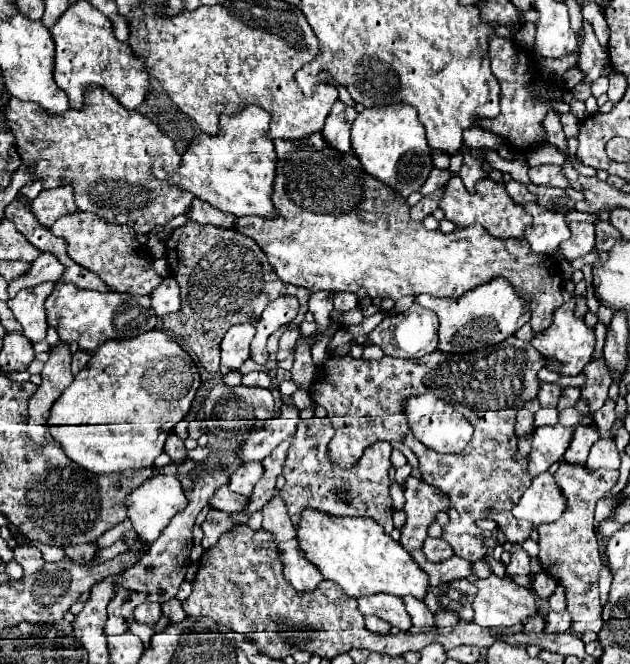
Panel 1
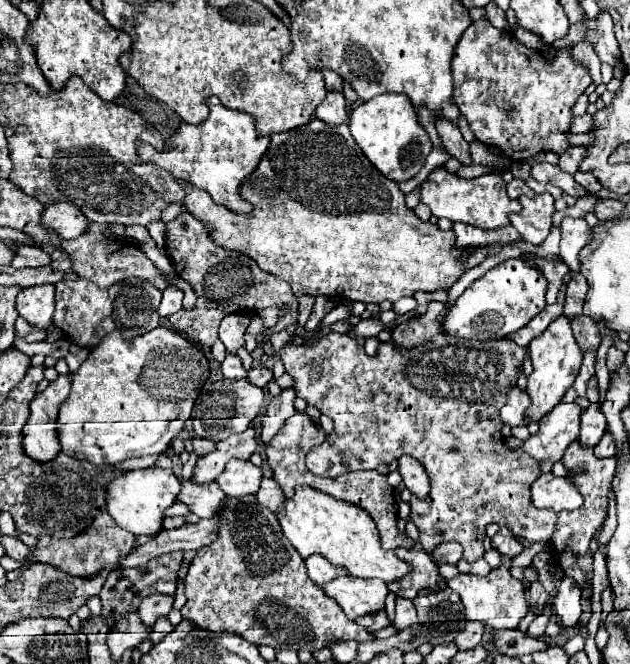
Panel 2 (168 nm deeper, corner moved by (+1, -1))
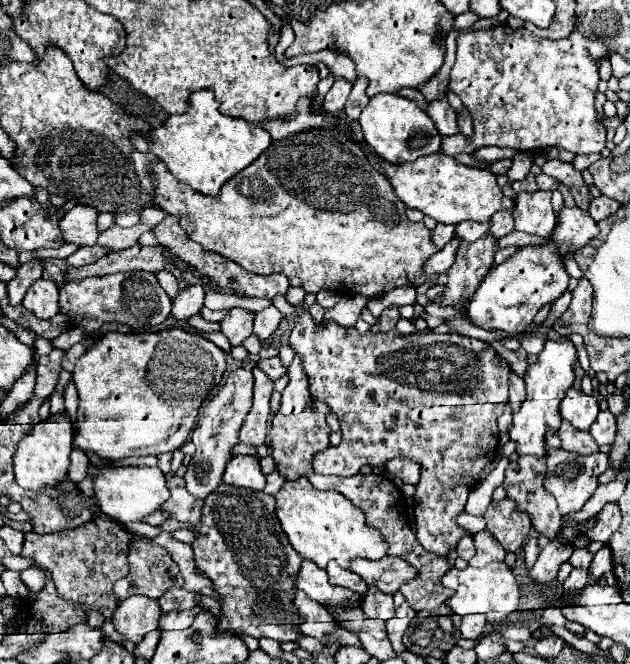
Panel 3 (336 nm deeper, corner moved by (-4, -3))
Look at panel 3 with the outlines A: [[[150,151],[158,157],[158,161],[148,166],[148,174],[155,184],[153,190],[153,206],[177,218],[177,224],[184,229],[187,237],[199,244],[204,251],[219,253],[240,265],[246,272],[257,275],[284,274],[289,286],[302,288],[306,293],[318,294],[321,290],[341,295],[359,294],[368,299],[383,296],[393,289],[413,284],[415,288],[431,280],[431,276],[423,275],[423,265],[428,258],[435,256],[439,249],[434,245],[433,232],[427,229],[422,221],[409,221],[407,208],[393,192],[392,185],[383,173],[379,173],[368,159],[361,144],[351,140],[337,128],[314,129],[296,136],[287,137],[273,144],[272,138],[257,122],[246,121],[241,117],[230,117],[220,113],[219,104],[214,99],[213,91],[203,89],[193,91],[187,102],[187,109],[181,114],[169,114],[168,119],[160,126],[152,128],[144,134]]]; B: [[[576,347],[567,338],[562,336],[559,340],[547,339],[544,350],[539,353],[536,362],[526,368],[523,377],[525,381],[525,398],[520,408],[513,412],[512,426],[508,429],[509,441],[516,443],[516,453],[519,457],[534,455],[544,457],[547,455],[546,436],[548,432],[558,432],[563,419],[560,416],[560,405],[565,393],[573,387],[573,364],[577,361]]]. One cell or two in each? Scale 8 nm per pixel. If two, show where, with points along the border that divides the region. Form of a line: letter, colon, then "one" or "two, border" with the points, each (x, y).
A: two, border (272, 144), (251, 163), (231, 176), (214, 195), (198, 192), (177, 180), (159, 160)
B: one

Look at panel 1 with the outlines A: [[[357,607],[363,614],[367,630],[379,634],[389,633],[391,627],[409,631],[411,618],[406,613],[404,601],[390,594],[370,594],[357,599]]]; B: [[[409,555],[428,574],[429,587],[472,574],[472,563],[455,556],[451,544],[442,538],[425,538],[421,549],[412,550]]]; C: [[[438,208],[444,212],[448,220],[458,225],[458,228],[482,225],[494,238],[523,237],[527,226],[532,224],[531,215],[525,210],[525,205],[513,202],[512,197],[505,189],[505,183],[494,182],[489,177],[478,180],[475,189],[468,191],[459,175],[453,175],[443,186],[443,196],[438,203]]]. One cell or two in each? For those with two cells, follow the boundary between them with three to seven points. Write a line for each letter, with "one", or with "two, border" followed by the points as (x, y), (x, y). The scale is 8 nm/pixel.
A: two, border (364, 616), (366, 614), (374, 614), (391, 626)
B: two, border (421, 549), (422, 553), (432, 562), (443, 561), (452, 555), (454, 556)
C: one

